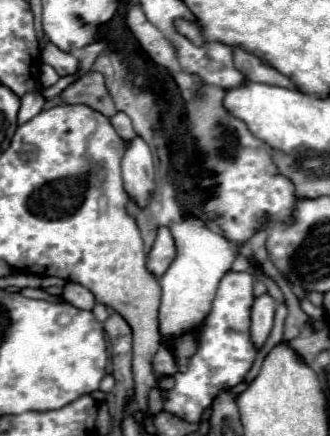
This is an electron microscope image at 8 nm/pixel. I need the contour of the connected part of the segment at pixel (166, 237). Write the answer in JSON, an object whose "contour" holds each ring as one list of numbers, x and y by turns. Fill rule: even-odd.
{"contour":[[168,227,158,229,158,237,148,253,148,271,154,277,162,277,168,269,168,265,174,261,176,249,174,249,174,239]]}

